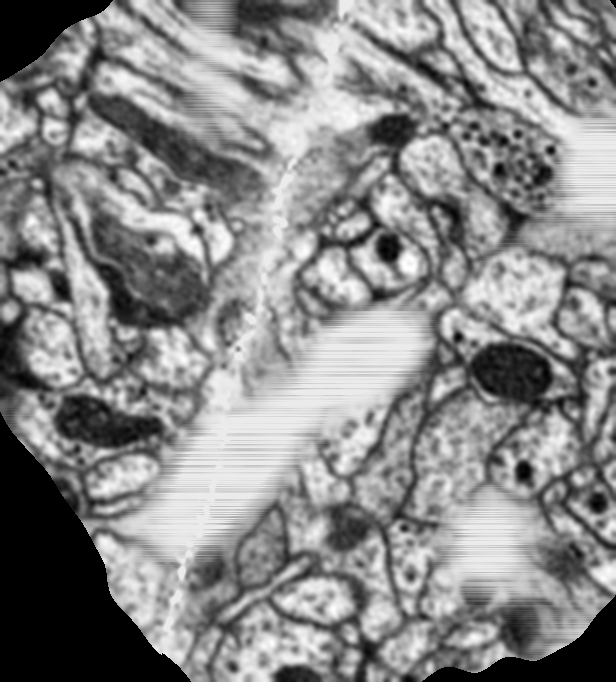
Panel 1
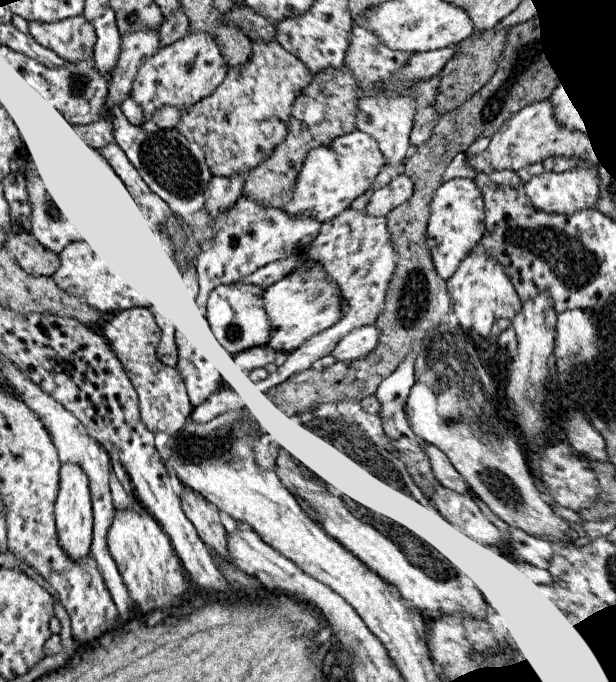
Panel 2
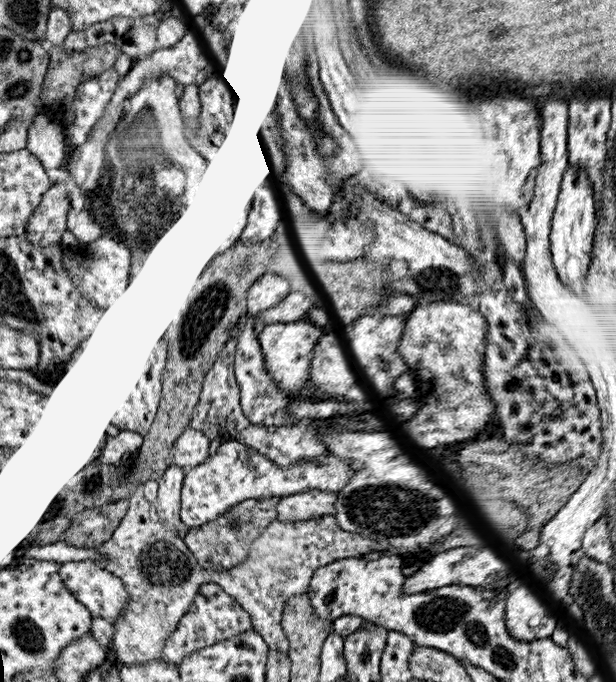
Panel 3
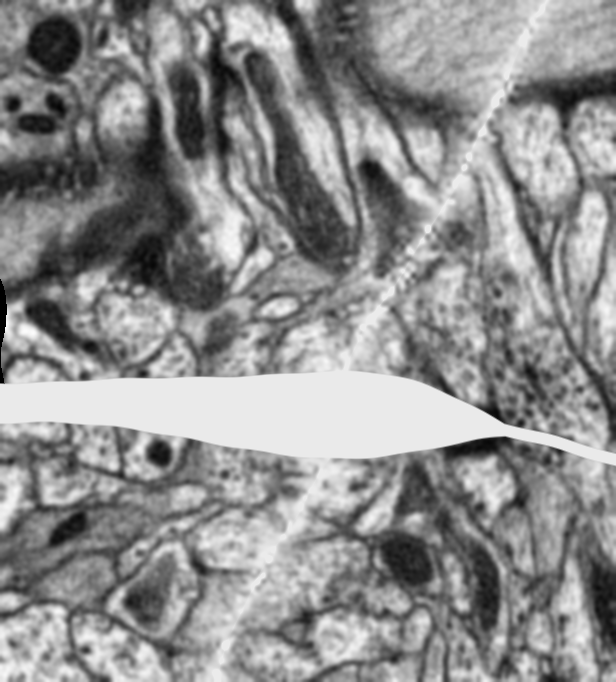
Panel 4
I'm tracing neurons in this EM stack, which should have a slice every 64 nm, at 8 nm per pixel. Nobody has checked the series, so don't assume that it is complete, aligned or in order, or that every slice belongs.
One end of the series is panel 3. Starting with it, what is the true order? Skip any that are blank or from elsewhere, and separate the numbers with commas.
3, 1, 2, 4

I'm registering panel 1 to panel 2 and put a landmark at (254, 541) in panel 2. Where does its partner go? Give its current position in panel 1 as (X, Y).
(277, 85)

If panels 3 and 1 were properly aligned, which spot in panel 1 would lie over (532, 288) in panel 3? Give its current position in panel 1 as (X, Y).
(481, 84)

